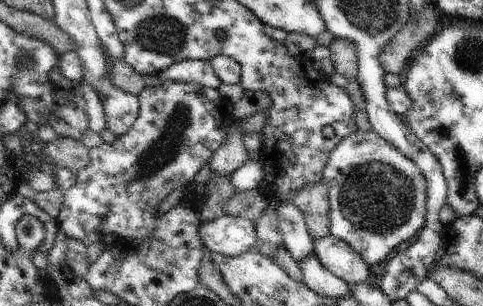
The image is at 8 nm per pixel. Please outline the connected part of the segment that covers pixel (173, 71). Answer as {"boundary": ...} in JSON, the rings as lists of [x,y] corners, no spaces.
{"boundary":[[[207,60],[180,61],[155,75],[160,78],[161,83],[164,81],[187,82],[213,89],[217,89],[222,83],[211,62]]]}

